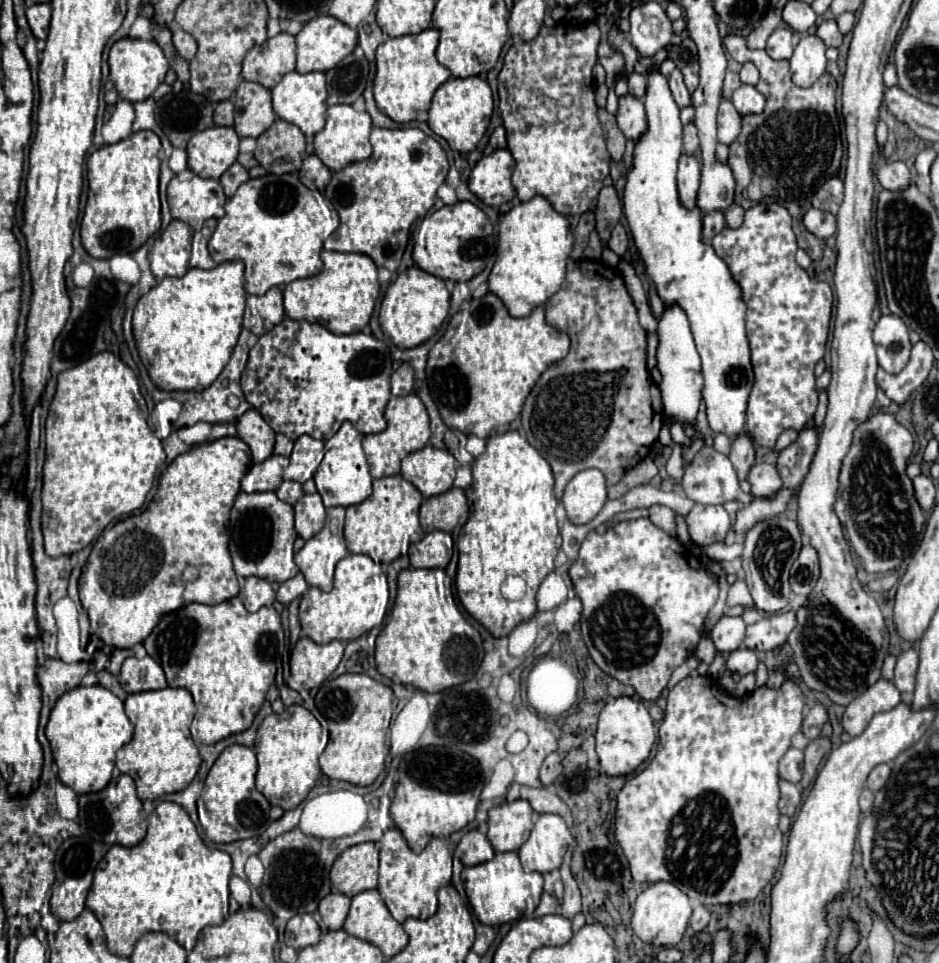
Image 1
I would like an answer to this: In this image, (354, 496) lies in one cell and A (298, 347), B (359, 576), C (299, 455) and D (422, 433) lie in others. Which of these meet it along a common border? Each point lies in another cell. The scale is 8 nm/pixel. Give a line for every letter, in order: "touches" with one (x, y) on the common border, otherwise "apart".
A: touches (340, 427)
B: apart
C: touches (320, 462)
D: touches (366, 458)

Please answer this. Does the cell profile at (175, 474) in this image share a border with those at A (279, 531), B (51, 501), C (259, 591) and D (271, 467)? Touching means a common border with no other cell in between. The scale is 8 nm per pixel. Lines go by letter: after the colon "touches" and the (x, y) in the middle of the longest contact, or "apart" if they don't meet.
A: touches (229, 537)
B: touches (99, 535)
C: touches (239, 589)
D: touches (243, 477)

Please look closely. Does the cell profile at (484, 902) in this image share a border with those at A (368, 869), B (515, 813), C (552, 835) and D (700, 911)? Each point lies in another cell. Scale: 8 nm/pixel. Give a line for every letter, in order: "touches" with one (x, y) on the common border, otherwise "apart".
A: apart
B: touches (506, 851)
C: touches (524, 868)
D: apart

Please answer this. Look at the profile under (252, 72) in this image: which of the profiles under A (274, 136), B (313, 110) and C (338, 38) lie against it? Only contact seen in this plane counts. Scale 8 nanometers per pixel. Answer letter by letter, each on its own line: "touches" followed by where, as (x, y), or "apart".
A: apart
B: touches (282, 78)
C: touches (295, 53)

